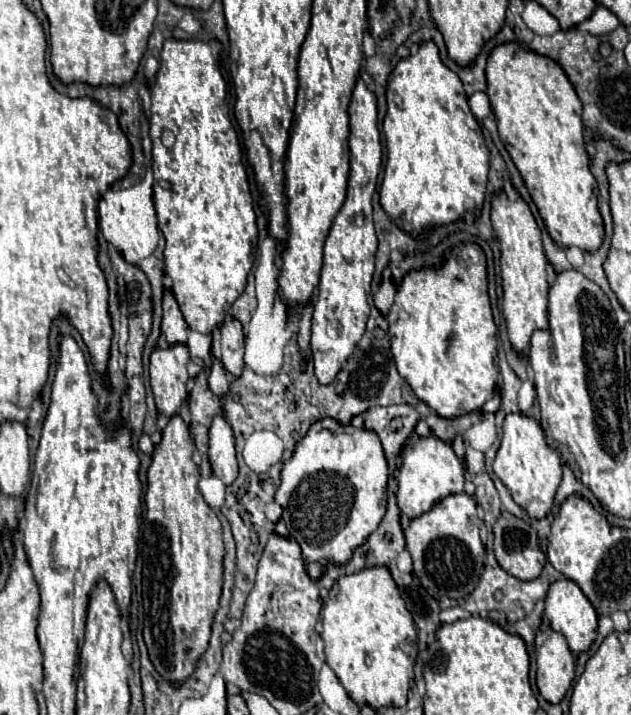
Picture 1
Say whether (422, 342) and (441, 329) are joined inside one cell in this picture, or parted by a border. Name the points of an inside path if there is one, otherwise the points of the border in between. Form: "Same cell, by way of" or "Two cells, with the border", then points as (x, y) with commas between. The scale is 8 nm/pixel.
Same cell, by way of (430, 338)

